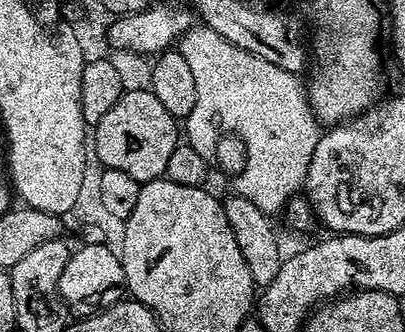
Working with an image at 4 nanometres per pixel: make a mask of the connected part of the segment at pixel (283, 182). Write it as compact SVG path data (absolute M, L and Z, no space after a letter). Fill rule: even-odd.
M199 23L187 29L178 48L194 74L194 111L182 125L186 144L198 155L212 159L220 133L237 133L244 140L248 158L236 177L235 192L266 214L281 212L303 190L310 155L314 155L322 132L301 78L234 47L218 31Z

